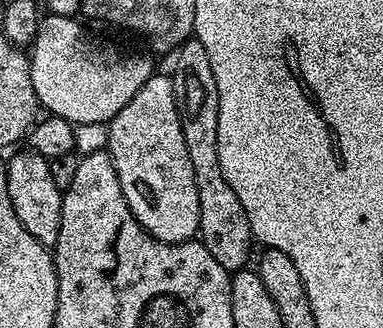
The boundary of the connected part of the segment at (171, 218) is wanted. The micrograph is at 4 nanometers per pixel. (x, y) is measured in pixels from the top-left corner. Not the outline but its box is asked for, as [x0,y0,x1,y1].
[107,72,201,241]

